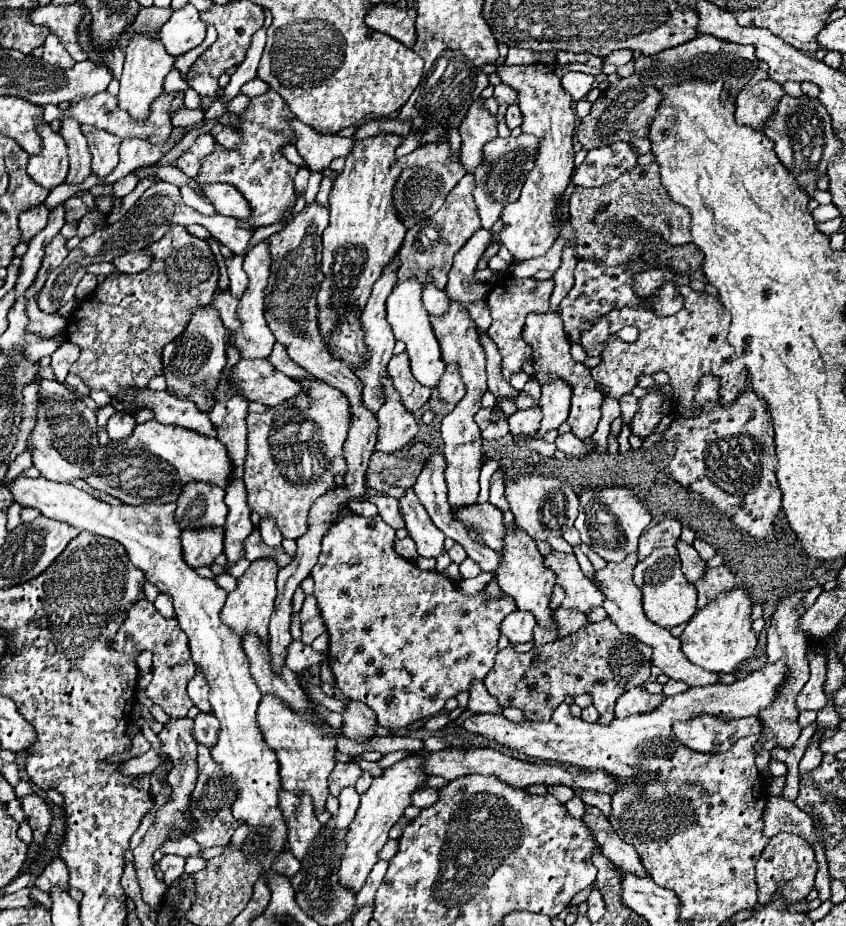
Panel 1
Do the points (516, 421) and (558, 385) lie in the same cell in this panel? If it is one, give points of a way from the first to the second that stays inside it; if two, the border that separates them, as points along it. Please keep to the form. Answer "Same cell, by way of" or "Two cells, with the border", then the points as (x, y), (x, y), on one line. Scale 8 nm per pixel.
Two cells, with the border (534, 437), (539, 432), (540, 424), (542, 421), (542, 411), (541, 408), (538, 406)

